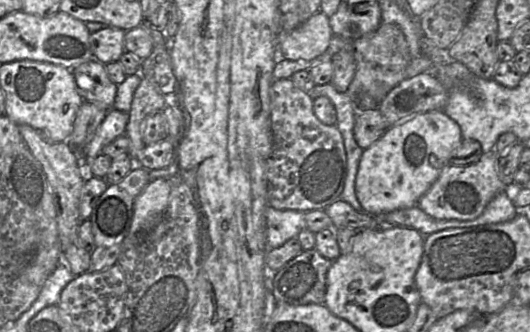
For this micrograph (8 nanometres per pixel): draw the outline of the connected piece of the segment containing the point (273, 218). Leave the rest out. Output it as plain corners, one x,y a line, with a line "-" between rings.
268,206
265,210
266,243
268,249
282,246
305,229
304,213
293,210
277,210

